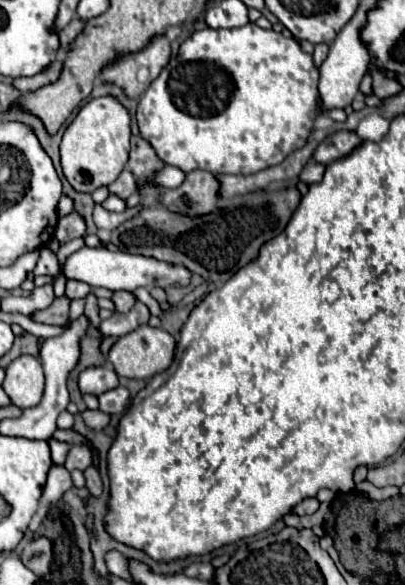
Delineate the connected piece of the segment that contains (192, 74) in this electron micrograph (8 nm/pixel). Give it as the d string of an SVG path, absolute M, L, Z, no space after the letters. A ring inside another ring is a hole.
M255 23L237 29L207 27L185 39L177 59L163 67L159 77L151 81L139 99L137 123L141 135L153 145L159 159L185 173L195 169L215 175L257 173L281 163L289 153L307 143L313 123L321 115L317 83L319 69L313 65L313 57L299 49L297 39L287 39L273 29L265 31ZM207 83L213 87L213 95L207 95Z

